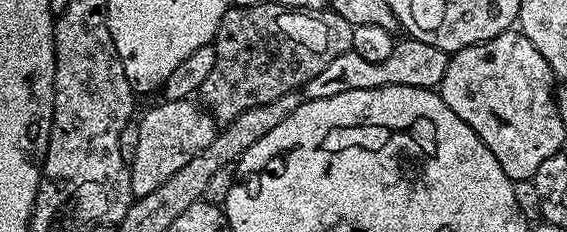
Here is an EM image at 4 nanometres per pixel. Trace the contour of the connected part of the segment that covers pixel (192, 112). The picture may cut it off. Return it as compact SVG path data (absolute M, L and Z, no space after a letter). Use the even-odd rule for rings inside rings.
M163 99L161 103L148 109L142 120L137 121L140 142L136 146L134 159L128 164L135 197L147 196L152 194L152 190L164 186L164 182L168 182L168 178L172 178L180 166L192 162L192 158L200 154L200 150L204 150L204 146L208 146L216 135L216 121L201 103L193 99Z

